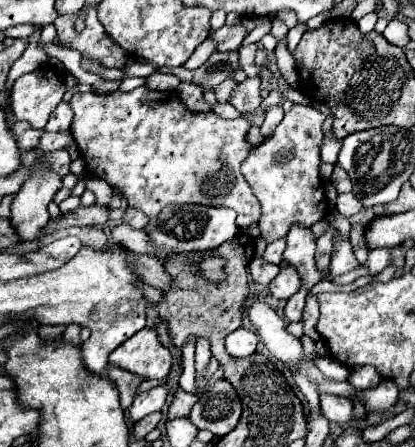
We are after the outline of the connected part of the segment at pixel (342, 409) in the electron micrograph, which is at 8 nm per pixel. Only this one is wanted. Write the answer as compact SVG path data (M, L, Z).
M320 396L320 410L330 422L348 424L354 422L354 402L340 396Z

